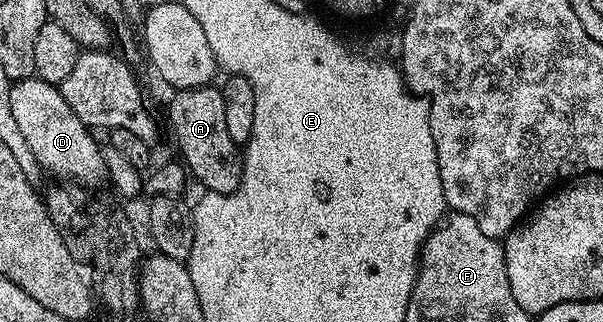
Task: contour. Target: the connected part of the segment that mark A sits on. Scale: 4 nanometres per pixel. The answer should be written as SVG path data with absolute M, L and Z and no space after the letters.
M219 88L181 89L168 101L168 125L176 136L187 172L197 177L210 193L233 193L240 185L244 159L242 149L230 138L226 128L225 104Z

